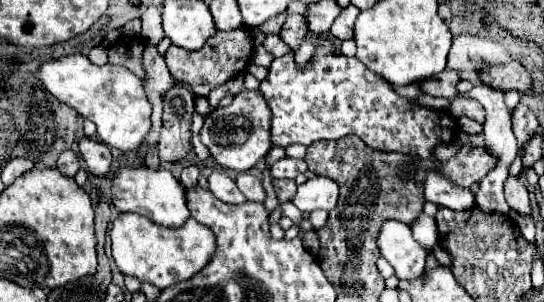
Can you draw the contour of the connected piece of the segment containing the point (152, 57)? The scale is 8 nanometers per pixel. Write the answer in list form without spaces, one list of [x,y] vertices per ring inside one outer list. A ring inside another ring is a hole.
[[[146,46],[144,50],[144,68],[146,68],[146,94],[148,94],[148,100],[154,108],[152,112],[152,130],[148,134],[148,142],[146,146],[142,146],[142,150],[138,150],[138,158],[142,160],[144,154],[146,154],[146,148],[148,146],[154,146],[156,140],[158,140],[158,134],[160,134],[160,120],[162,120],[162,100],[160,100],[160,94],[174,86],[174,80],[168,72],[168,66],[166,66],[166,60],[164,56],[156,50],[156,46]]]

